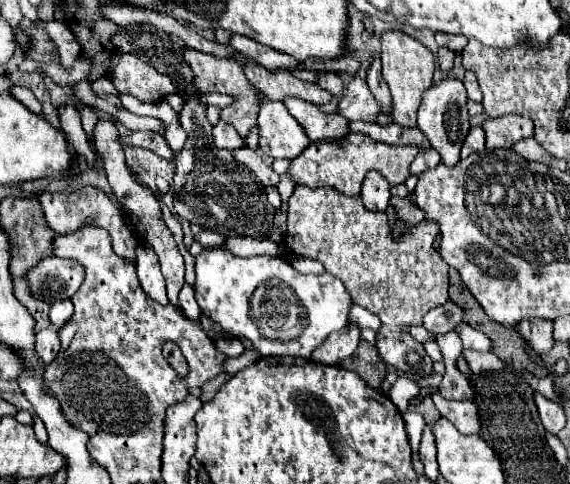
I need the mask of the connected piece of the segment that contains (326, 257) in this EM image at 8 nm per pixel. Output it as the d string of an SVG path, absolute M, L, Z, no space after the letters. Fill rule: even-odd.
M298 185L288 201L288 231L284 241L294 255L320 261L328 273L332 273L346 285L350 297L360 307L368 309L382 321L382 327L376 333L376 349L388 365L396 367L402 373L430 375L432 359L426 355L424 347L404 331L404 327L420 327L424 315L432 307L448 301L448 265L434 249L434 241L438 235L440 235L438 223L424 219L408 227L402 233L402 239L394 239L394 235L390 233L386 211L366 209L360 195L348 197L334 187L310 189L306 185Z

